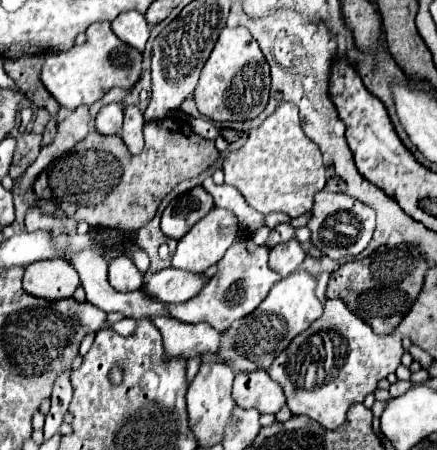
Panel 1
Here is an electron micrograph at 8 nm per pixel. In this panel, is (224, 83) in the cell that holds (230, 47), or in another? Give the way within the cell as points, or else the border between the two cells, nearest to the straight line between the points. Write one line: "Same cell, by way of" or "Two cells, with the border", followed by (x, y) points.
Same cell, by way of (233, 66)

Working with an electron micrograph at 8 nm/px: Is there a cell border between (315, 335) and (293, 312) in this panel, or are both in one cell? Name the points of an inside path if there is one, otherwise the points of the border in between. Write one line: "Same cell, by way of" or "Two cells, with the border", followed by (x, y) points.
Two cells, with the border (267, 370), (298, 334), (305, 332), (322, 316), (323, 303)

